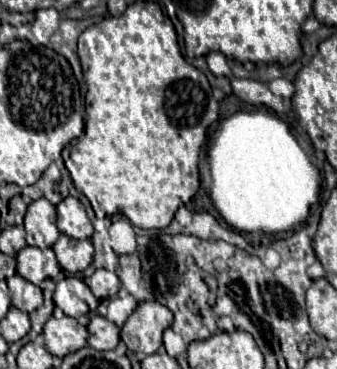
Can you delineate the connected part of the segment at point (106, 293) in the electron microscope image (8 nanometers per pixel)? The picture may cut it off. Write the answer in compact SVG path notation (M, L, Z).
M96 269L94 275L90 279L86 279L88 287L92 289L96 299L114 299L118 295L120 289L120 279L116 277L116 273L108 271L108 269Z

